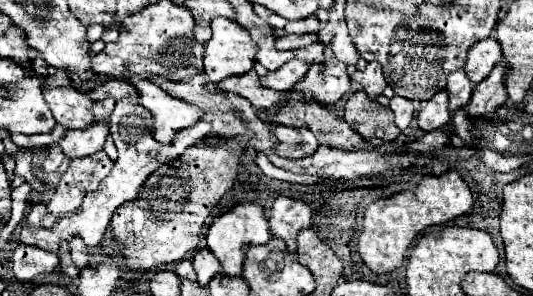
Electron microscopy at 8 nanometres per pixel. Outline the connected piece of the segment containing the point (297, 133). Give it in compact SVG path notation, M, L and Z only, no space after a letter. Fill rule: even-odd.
M272 124L270 128L276 136L274 152L282 158L304 158L314 154L318 148L318 140L310 128L288 128L278 124Z

